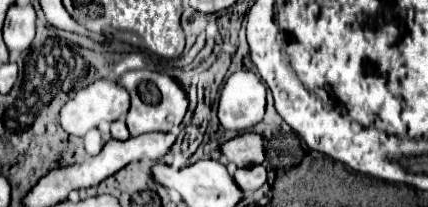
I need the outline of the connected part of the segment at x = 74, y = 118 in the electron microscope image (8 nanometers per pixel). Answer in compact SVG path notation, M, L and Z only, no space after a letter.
M97 79L95 83L83 87L81 91L75 93L75 97L71 97L61 113L59 113L59 123L61 127L71 133L71 135L79 135L83 137L89 129L97 127L101 122L117 121L121 115L127 113L129 109L129 103L131 103L131 97L127 93L127 89L123 89L117 81L111 81L111 79Z

